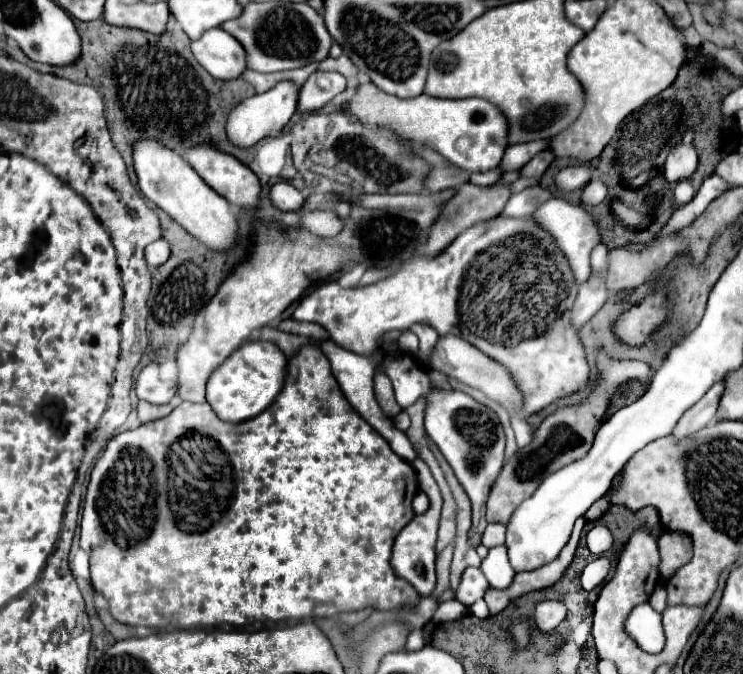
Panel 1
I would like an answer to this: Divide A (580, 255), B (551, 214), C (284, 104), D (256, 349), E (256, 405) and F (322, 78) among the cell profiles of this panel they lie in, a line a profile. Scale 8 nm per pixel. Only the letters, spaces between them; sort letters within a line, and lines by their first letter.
A B
C
D E
F

